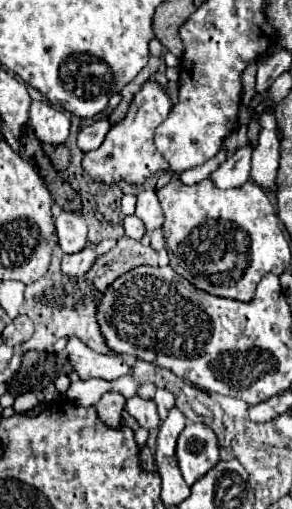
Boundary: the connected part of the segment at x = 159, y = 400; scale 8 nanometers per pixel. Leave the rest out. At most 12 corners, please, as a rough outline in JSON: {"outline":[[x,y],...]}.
{"outline":[[157,389],[153,401],[161,421],[175,407],[175,395],[167,389]]}

